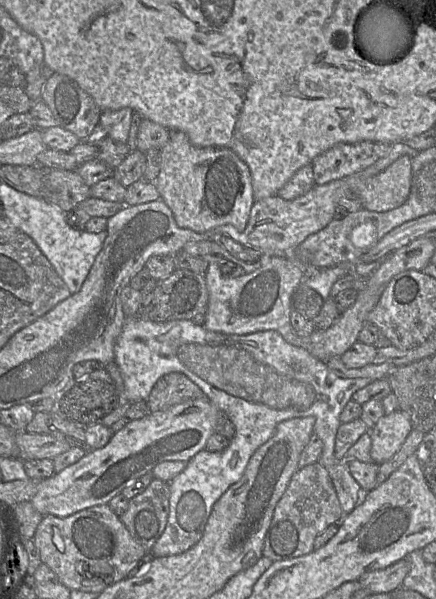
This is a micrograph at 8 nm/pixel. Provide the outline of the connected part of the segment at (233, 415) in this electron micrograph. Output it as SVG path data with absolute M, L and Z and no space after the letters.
M140 314L125 320L115 342L114 354L114 361L124 381L126 397L131 404L146 401L153 386L162 376L179 372L194 382L207 399L235 426L235 435L226 449L220 452L210 452L205 449L199 451L187 462L186 468L170 482L167 525L151 549L155 558L181 554L199 542L215 502L232 484L241 479L251 456L274 435L277 425L291 418L308 416L315 418L313 433L323 442L323 450L318 462L329 472L345 515L351 513L368 492L363 490L351 475L347 459L337 460L334 451L343 408L356 391L372 380L336 376L323 361L312 356L306 349L288 343L276 330L245 335L223 334L209 331L203 325L197 325L189 320L153 322L141 317Z

